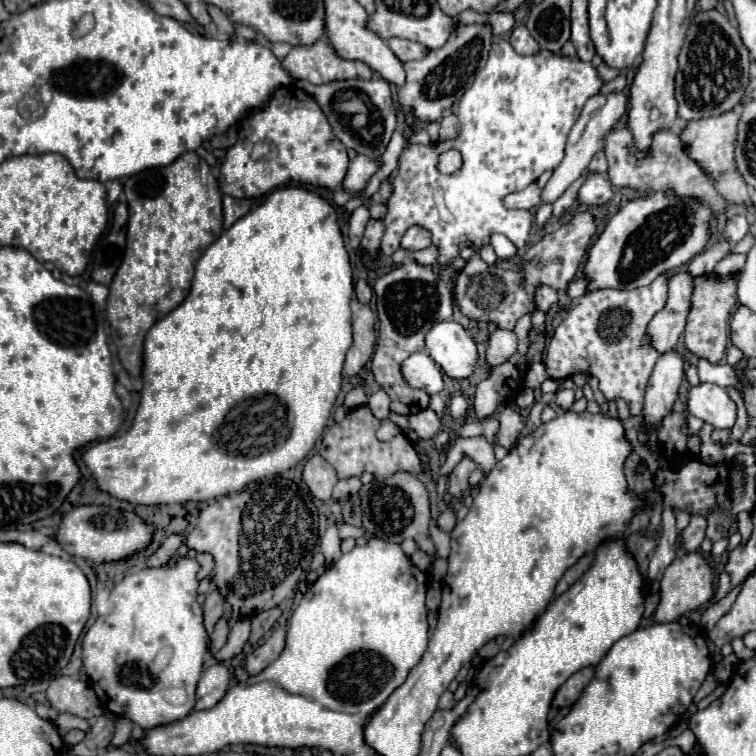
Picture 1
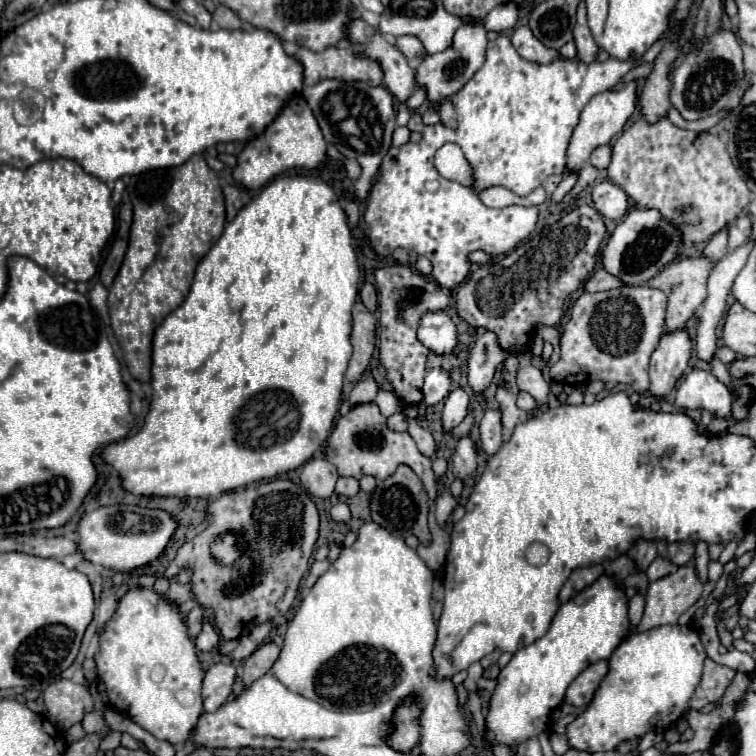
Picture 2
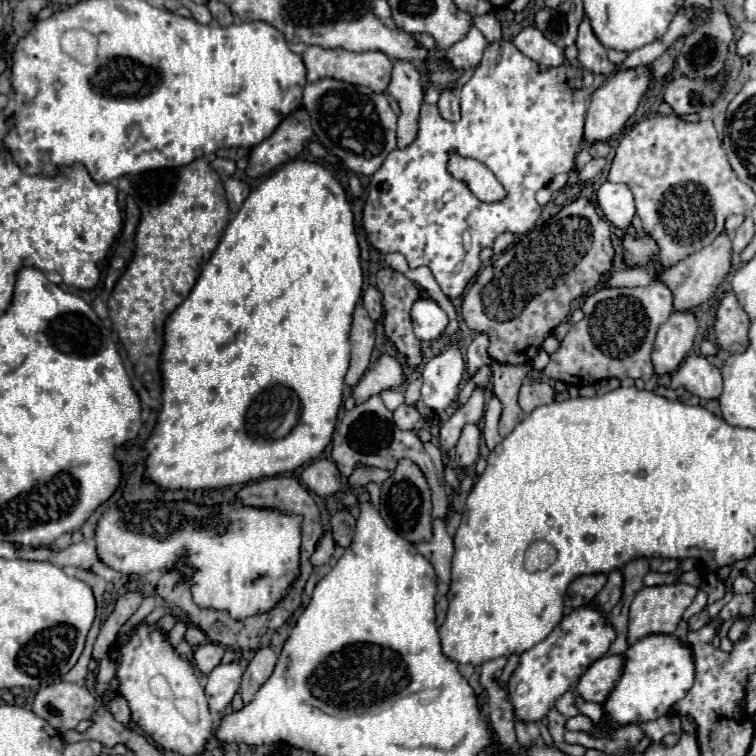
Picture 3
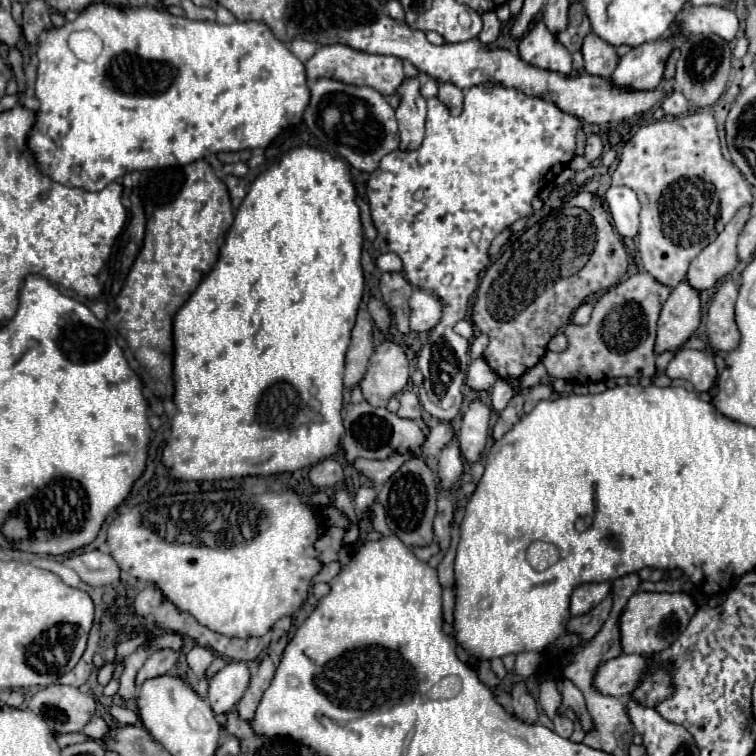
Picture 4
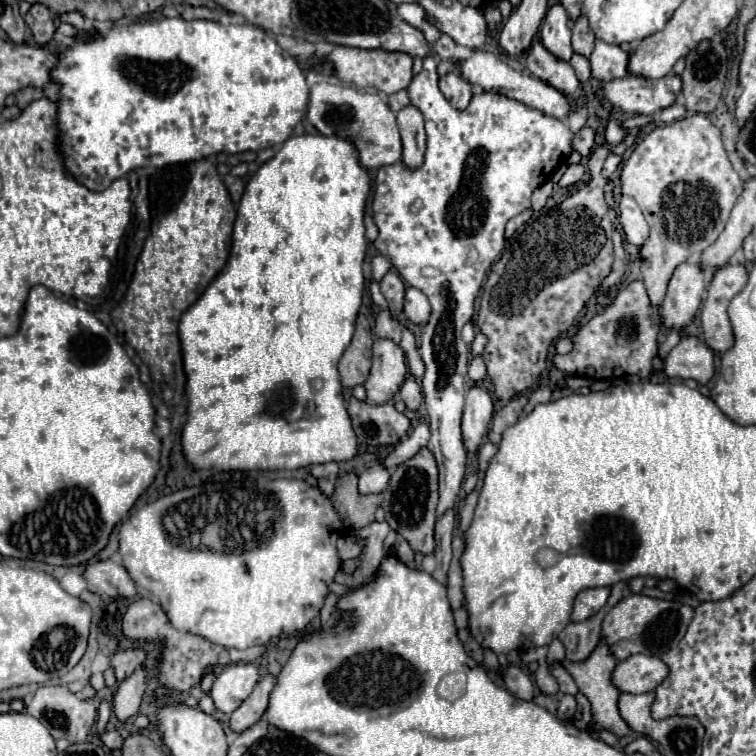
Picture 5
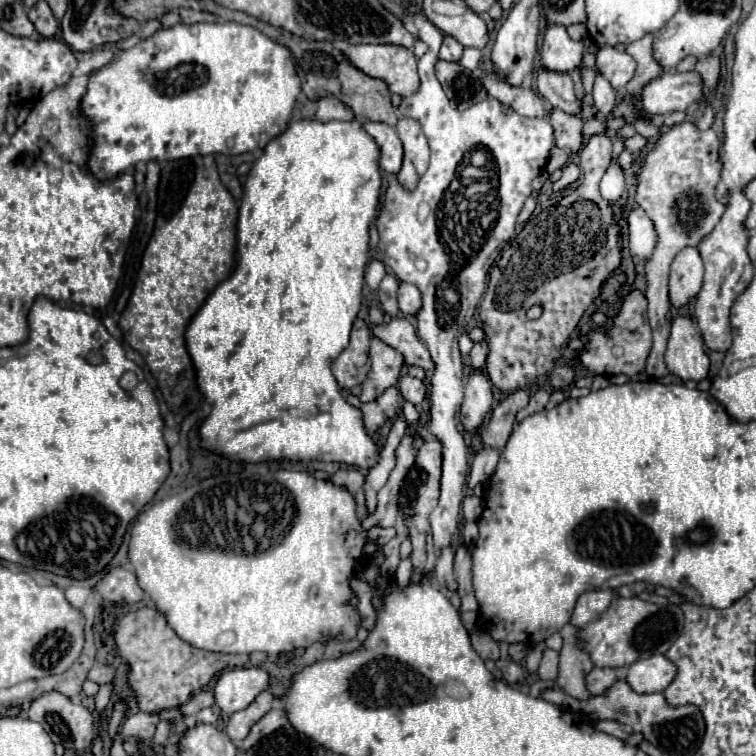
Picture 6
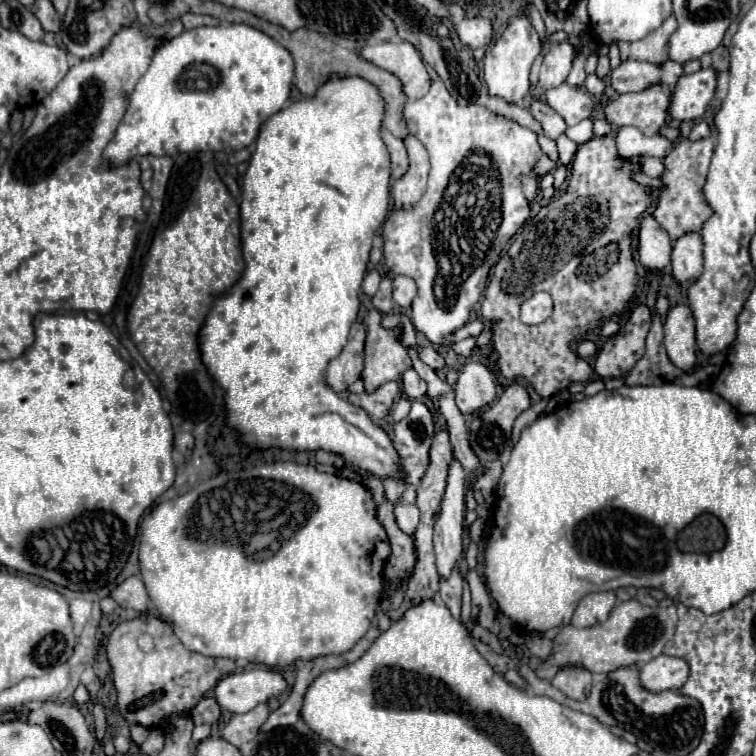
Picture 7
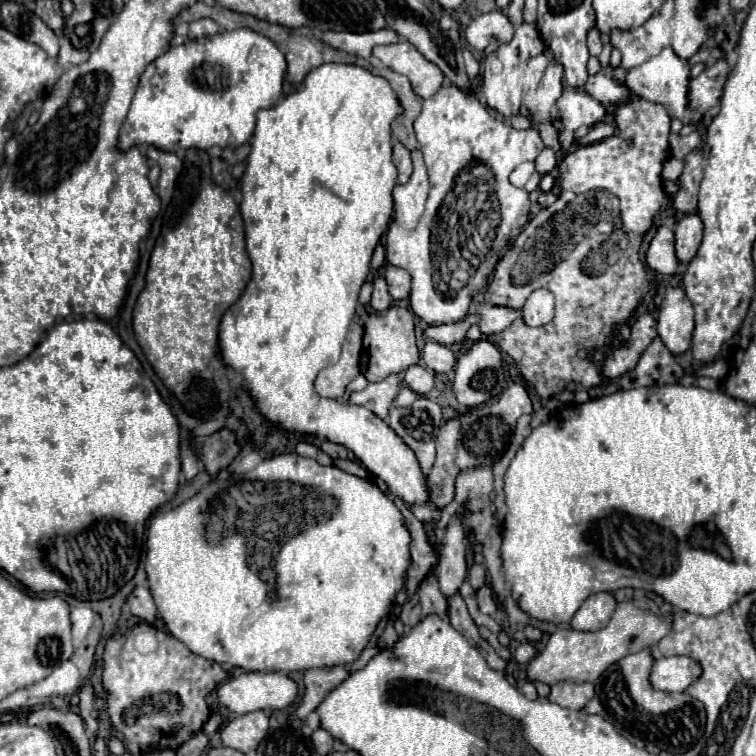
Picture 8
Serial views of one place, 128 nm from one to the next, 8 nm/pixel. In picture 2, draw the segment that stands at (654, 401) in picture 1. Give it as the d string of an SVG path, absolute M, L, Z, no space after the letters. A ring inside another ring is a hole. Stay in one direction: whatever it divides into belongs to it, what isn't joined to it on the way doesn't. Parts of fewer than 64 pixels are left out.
M680 328L680 330L664 330L662 338L660 338L660 344L658 348L654 350L652 354L652 360L650 360L650 394L652 396L658 396L658 398L664 398L668 396L668 392L676 386L678 378L684 374L684 370L688 368L688 360L690 360L690 348L692 348L692 342L690 342L690 336L686 332L686 328Z

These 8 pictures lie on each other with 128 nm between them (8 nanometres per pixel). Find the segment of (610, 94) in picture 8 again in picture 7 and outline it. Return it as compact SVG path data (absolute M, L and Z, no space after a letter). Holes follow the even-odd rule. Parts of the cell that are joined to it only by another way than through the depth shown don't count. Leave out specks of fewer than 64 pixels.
M590 74L588 78L586 78L586 90L592 94L592 96L602 96L604 94L604 80L602 78L598 78L596 74Z

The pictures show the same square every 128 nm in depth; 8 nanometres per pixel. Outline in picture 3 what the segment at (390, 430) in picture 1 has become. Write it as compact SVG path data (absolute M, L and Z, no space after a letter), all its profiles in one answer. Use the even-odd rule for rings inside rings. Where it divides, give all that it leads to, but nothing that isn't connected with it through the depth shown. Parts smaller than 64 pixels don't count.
M400 404L400 406L394 410L394 422L396 422L396 426L400 426L402 430L416 428L418 422L420 422L420 412L416 410L416 406Z

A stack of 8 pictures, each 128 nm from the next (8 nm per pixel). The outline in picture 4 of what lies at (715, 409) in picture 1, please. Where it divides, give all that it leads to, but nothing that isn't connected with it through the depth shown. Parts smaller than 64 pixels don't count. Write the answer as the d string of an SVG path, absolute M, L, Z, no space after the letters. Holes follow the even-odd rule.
M682 348L674 354L666 368L668 378L682 378L694 384L698 392L710 390L716 380L716 364L710 350Z

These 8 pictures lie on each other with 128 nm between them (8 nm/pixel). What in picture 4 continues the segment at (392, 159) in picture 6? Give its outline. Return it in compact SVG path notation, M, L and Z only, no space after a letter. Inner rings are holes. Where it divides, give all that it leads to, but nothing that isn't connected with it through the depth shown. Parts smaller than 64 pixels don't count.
M318 78L310 84L310 94L312 98L304 112L304 124L324 148L338 152L338 156L350 162L354 168L372 172L376 170L380 158L398 150L398 122L392 106L380 92L350 86L332 78Z

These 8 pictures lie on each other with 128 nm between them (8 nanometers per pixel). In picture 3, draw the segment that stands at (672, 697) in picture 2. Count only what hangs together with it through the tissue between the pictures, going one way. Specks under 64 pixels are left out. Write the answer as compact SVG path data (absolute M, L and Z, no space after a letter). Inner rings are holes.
M648 636L626 650L626 664L620 682L614 692L604 702L604 720L614 726L624 726L630 722L644 722L664 716L672 706L684 698L694 682L692 652L684 642L676 642L676 636Z

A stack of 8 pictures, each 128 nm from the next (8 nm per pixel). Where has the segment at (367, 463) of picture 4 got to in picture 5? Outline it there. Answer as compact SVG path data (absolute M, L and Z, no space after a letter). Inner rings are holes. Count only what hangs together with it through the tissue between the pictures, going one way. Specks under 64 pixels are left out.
M418 424L418 426L412 428L412 432L410 432L400 444L396 444L396 448L384 458L384 466L386 466L386 468L394 468L394 466L406 462L406 460L412 458L422 446L426 446L428 438L430 438L428 424Z

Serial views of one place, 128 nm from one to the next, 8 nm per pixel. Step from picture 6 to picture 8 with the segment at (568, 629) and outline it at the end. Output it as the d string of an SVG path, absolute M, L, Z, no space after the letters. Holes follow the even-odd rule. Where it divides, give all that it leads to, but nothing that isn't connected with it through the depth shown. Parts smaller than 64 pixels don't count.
M558 682L550 688L548 700L556 702L570 710L582 710L588 700L594 698L594 684L572 684L572 682Z

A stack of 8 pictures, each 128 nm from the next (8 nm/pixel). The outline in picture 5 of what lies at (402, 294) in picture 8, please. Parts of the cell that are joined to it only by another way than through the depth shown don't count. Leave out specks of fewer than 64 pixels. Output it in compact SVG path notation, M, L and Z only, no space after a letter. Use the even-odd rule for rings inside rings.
M408 286L406 296L404 296L404 314L410 318L414 324L424 324L430 314L430 302L428 298L418 290Z

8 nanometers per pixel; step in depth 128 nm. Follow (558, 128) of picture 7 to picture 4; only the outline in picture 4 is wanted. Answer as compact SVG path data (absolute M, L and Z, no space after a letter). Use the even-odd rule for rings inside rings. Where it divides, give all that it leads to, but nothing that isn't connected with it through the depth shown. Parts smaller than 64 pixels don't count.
M590 134L588 138L586 138L586 152L584 152L584 158L588 160L588 162L594 162L596 158L600 158L600 154L602 154L602 140L600 140L600 136L596 136L596 134Z

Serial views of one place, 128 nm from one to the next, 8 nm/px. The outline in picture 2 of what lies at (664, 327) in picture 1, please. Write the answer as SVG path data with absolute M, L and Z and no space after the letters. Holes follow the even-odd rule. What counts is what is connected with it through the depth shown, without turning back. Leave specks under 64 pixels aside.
M696 256L696 258L680 258L670 262L664 270L660 270L652 280L646 284L652 288L662 290L668 296L668 314L666 314L666 328L668 330L678 330L684 328L688 318L696 312L696 308L706 300L708 290L706 282L710 276L710 270L714 268L714 262L708 260L706 256Z

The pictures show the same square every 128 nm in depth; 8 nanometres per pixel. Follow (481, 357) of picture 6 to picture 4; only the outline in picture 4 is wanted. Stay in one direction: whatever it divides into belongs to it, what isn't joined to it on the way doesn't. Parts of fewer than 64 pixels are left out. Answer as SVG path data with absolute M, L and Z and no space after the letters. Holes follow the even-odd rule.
M476 358L472 360L470 368L468 368L468 376L466 376L466 384L472 390L490 390L492 384L496 382L496 374L492 372L492 368L484 362L484 358Z

